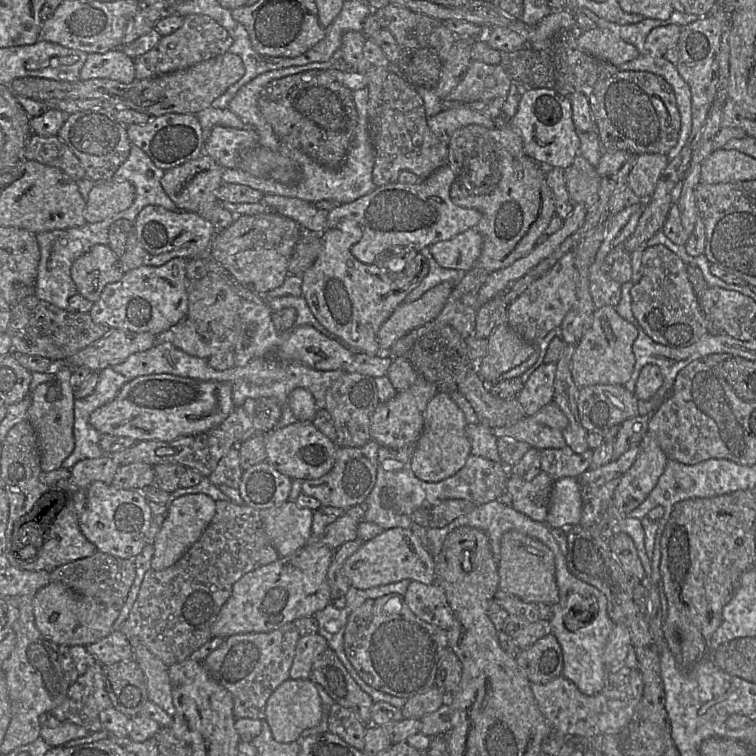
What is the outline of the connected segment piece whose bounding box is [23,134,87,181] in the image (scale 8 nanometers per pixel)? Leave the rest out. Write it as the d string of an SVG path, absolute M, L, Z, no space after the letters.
M32 134L25 146L23 159L59 168L74 181L87 177L79 159L57 135L42 137Z

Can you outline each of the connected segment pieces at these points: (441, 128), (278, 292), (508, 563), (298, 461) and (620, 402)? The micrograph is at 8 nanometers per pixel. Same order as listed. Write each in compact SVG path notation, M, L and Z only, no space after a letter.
M469 108L442 109L438 114L427 117L427 124L431 131L446 144L459 128L471 124L486 128L496 127L494 119Z
M288 274L281 286L270 290L263 296L273 312L283 308L294 308L297 312L295 326L310 325L320 333L330 335L313 315L302 295L302 275Z
M513 530L506 532L500 541L498 575L499 589L518 597L524 602L553 605L559 601L554 554L535 538Z
M296 421L265 433L266 461L290 479L317 479L325 475L333 466L337 448L335 442L317 430L311 421Z
M597 384L582 387L577 399L581 425L588 432L604 434L611 427L619 426L625 420L639 415L638 400L634 392L621 385Z

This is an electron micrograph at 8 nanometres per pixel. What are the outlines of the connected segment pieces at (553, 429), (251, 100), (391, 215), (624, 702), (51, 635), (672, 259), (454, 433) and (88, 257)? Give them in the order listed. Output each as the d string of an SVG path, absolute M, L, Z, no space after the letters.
M552 401L543 406L536 414L525 416L512 426L495 427L490 430L496 438L512 438L526 442L538 450L560 449L566 446L563 430L567 424L567 417Z
M333 57L326 62L313 62L301 66L271 70L260 74L237 91L229 102L228 109L236 114L247 126L251 126L256 131L260 145L272 151L278 151L280 148L280 141L257 106L257 100L261 89L268 82L285 76L314 69L329 70L331 69L332 60Z
M449 164L442 166L429 177L416 184L400 182L377 186L357 200L340 204L328 212L327 228L335 228L341 222L359 224L362 238L351 247L352 255L364 264L371 264L384 250L394 246L411 247L419 252L424 247L476 227L481 213L473 208L460 207L450 198L450 187L455 175Z
M632 669L628 685L606 687L592 696L583 694L572 681L562 675L546 683L531 683L531 688L540 711L555 735L576 735L590 739L606 734L619 734L636 711L644 684L640 671Z
M50 582L33 598L35 625L42 635L58 645L86 646L106 637L120 610L93 598L76 594L61 582Z
M657 244L644 249L642 277L632 286L630 294L635 319L656 343L684 348L708 334L708 319L689 281L687 265L666 246Z
M437 391L427 403L423 431L415 444L411 458L411 469L417 478L424 482L440 482L464 467L471 451L466 426L465 415L450 394Z
M101 244L77 258L71 267L71 277L78 294L95 303L106 285L122 278L118 259L108 245Z

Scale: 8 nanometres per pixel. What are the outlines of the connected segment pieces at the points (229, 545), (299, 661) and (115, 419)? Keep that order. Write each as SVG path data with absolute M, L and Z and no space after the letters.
M216 501L215 502L215 514L206 527L204 532L198 538L198 540L186 551L186 553L171 567L164 569L162 571L155 571L149 569L143 578L141 587L137 596L136 601L134 602L130 614L126 621L120 626L119 631L121 631L128 639L131 644L132 650L134 652L134 647L143 645L146 647L152 654L157 656L165 665L168 667L179 663L185 659L188 659L190 655L208 642L213 636L211 634L211 627L216 621L219 612L225 602L228 600L232 592L232 587L236 581L238 581L244 574L255 570L263 565L270 564L276 561L279 558L279 555L273 545L270 543L261 520L259 511L249 507L245 504L239 506L234 504L232 501Z
M319 633L301 636L295 648L295 655L290 668L291 679L310 679L312 664L326 648L327 640Z
M151 374L125 383L112 401L91 413L89 422L102 435L129 437L136 441L172 441L217 427L234 408L229 382Z

